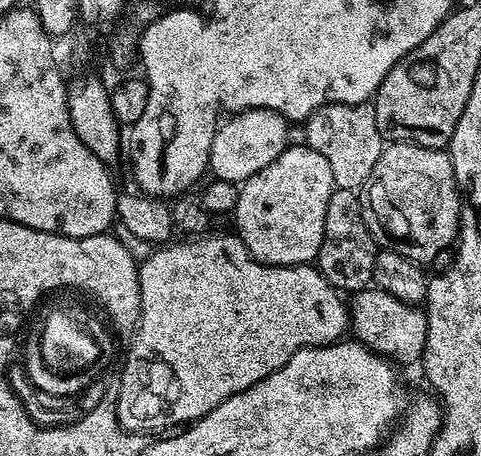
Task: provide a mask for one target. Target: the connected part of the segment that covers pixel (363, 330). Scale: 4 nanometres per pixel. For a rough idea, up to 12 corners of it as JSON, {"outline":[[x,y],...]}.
{"outline":[[379,288],[355,293],[359,343],[415,363],[427,342],[421,307]]}

